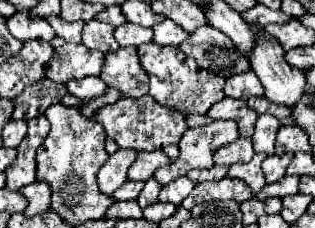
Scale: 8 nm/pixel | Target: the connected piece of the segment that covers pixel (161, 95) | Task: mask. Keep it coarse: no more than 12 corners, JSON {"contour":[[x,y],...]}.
{"contour":[[137,47],[149,95],[183,115],[221,101],[217,77],[177,47]]}

